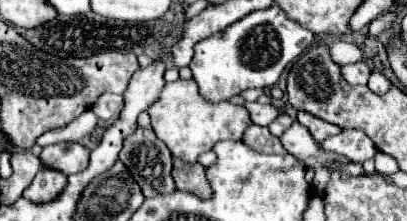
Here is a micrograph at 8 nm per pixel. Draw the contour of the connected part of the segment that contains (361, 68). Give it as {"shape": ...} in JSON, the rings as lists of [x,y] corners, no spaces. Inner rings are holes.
{"shape":[[[362,61],[360,63],[352,63],[352,65],[342,65],[340,67],[340,75],[350,85],[366,85],[368,83],[368,75],[370,75],[370,67],[366,63],[362,63]]]}

